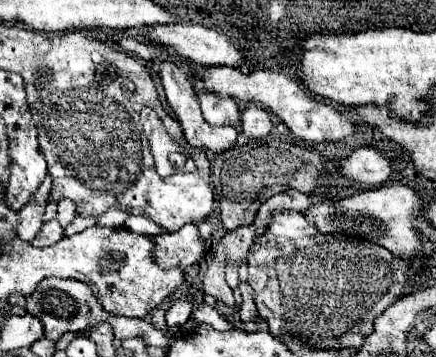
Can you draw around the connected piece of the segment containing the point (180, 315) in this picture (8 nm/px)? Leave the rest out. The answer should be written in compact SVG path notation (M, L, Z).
M176 299L170 307L170 311L166 313L168 327L180 327L182 323L188 321L190 313L192 313L192 301L190 299Z

